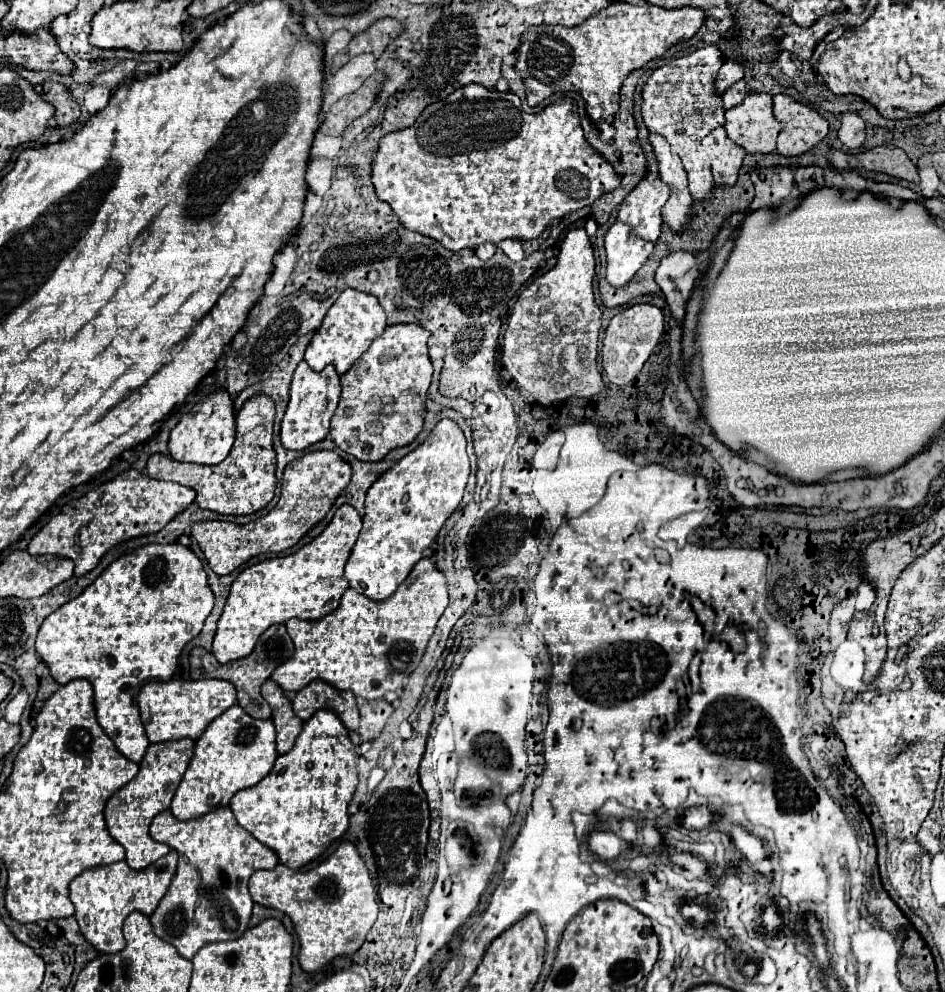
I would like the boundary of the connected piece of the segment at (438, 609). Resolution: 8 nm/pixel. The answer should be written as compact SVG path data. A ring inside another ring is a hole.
M422 558L404 580L404 584L386 600L368 600L358 594L354 588L348 588L342 596L340 606L320 620L298 620L292 618L286 622L286 630L294 642L294 656L278 666L272 672L272 680L282 686L282 690L300 692L312 680L320 678L322 682L334 686L336 690L352 690L354 696L374 700L382 698L390 690L400 690L404 680L416 670L420 658L426 650L430 636L434 634L436 622L448 606L448 584L444 574L434 566L430 558Z

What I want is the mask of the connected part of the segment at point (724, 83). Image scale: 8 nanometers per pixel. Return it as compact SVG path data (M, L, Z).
M726 60L724 66L720 68L720 74L716 78L716 92L722 94L728 86L732 86L734 82L744 78L744 66L740 60Z

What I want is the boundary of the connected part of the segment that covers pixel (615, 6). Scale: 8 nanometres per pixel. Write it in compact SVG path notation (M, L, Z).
M612 2L600 14L594 14L592 18L584 20L578 26L566 28L566 26L532 26L522 34L520 48L516 50L516 72L524 80L526 86L526 100L528 106L538 106L544 98L552 96L554 92L566 92L572 90L572 86L582 94L586 100L586 112L592 120L606 120L608 116L614 116L620 106L620 84L624 78L646 66L650 60L662 56L668 48L678 44L680 40L690 40L700 26L704 24L704 14L698 8L676 8L676 10L664 10L650 4L622 4Z

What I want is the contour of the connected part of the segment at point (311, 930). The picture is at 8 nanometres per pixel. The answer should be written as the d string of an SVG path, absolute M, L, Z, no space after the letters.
M342 842L328 860L312 870L290 870L288 866L278 864L274 870L254 872L250 878L250 896L256 904L276 908L290 916L290 920L294 922L294 930L300 938L298 960L304 972L316 972L336 956L354 954L364 944L366 934L378 916L378 892L374 890L368 868L352 842Z

